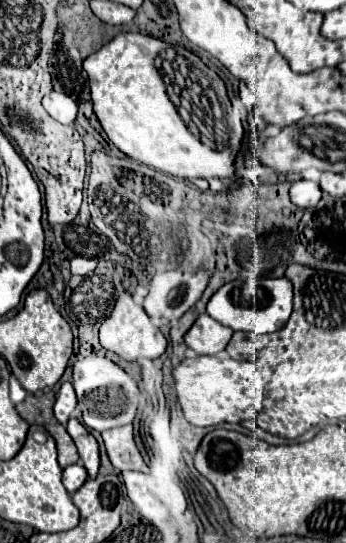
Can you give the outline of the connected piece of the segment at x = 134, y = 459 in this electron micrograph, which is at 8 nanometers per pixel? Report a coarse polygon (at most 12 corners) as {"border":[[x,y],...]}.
{"border":[[133,426],[103,430],[103,442],[117,470],[145,472]]}

